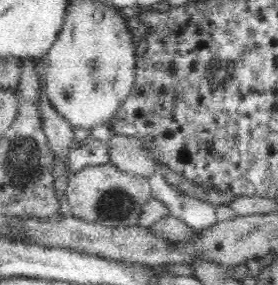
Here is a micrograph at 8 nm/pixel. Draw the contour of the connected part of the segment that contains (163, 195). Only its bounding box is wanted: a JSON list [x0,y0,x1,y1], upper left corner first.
[148,172,216,230]

